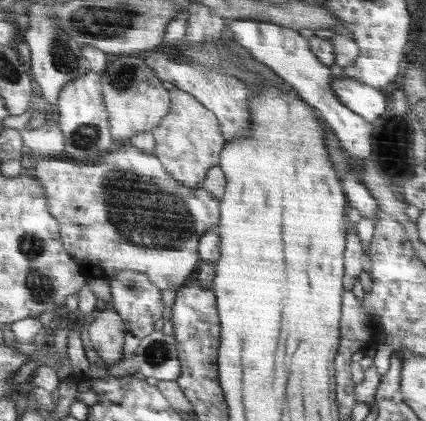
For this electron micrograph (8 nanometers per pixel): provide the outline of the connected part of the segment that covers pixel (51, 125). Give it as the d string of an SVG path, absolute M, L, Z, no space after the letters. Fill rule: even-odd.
M52 112L46 115L44 125L40 129L24 132L26 146L40 157L53 157L64 154L66 150L66 135L62 129L60 114Z

